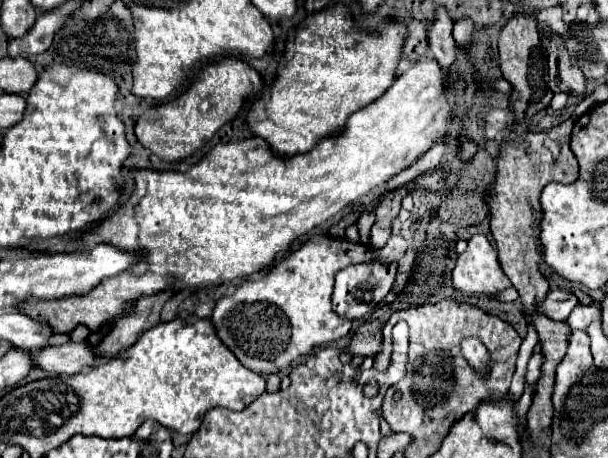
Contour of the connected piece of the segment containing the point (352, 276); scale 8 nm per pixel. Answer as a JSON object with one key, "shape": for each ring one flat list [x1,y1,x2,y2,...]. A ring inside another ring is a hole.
{"shape":[[374,258,368,264,356,264,356,266,348,266,348,268,340,270,336,274,336,284,334,284,334,294,332,294,332,310,336,314,348,318,348,320,364,318,392,290,392,284,394,284,394,278,396,278,396,268,398,268,396,264,384,266]]}

